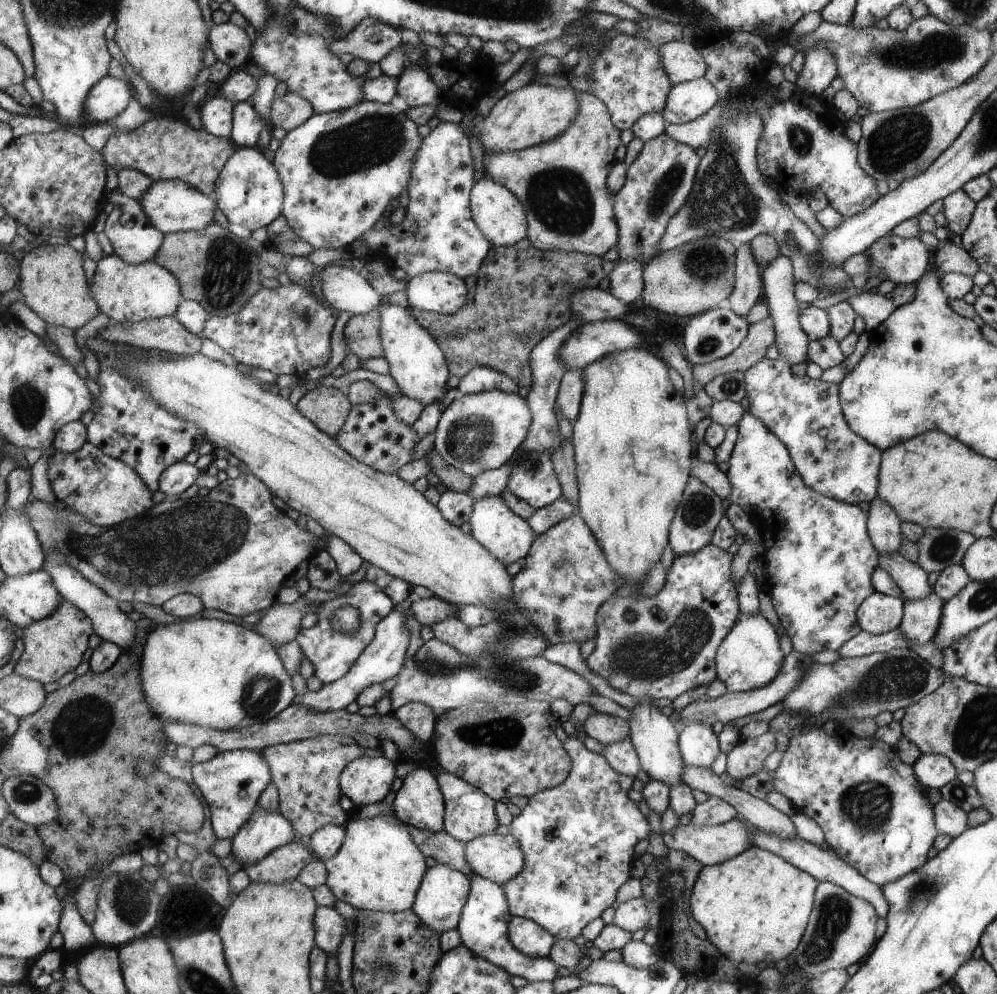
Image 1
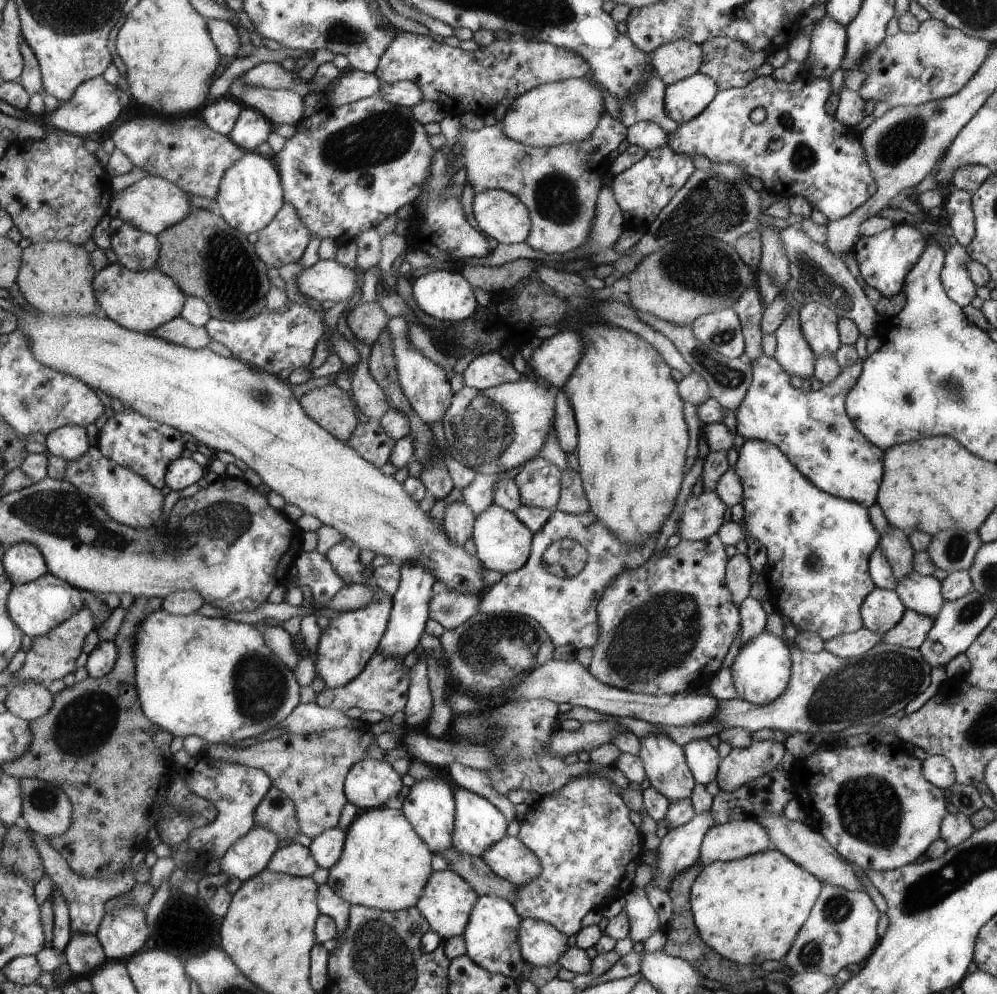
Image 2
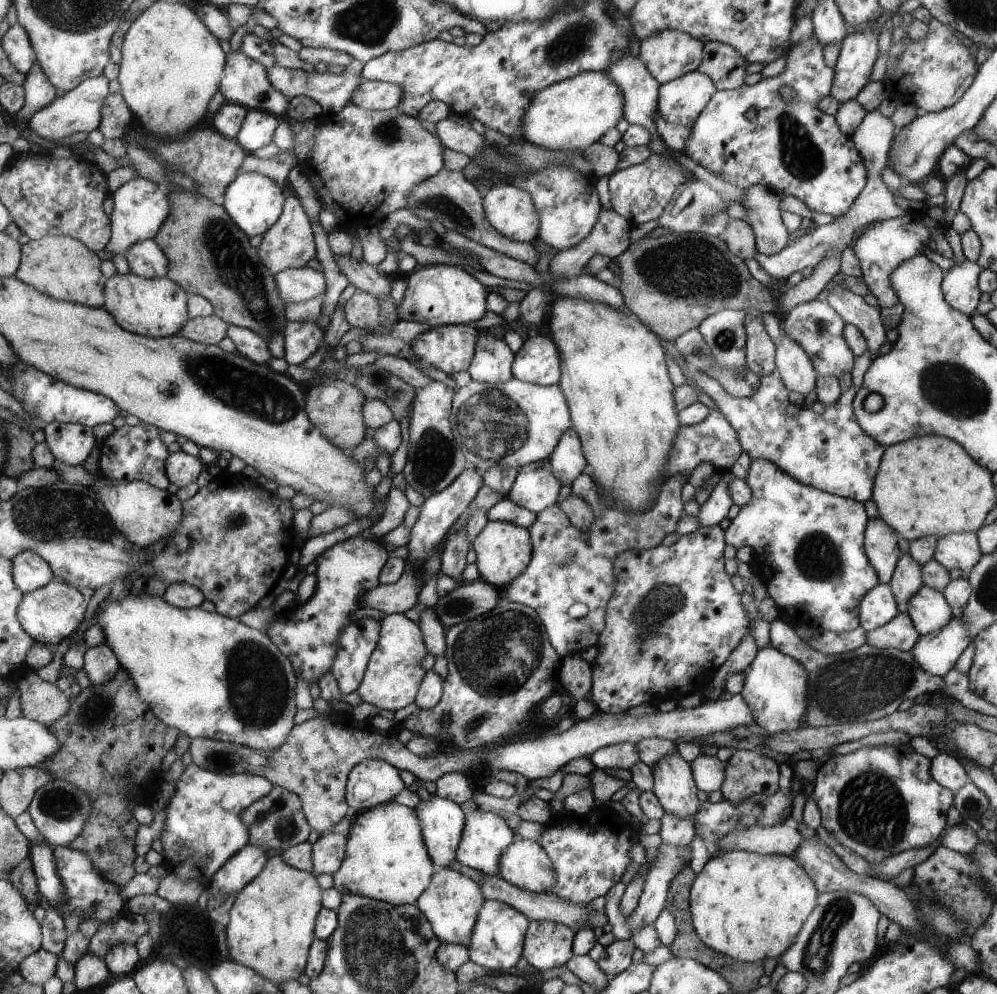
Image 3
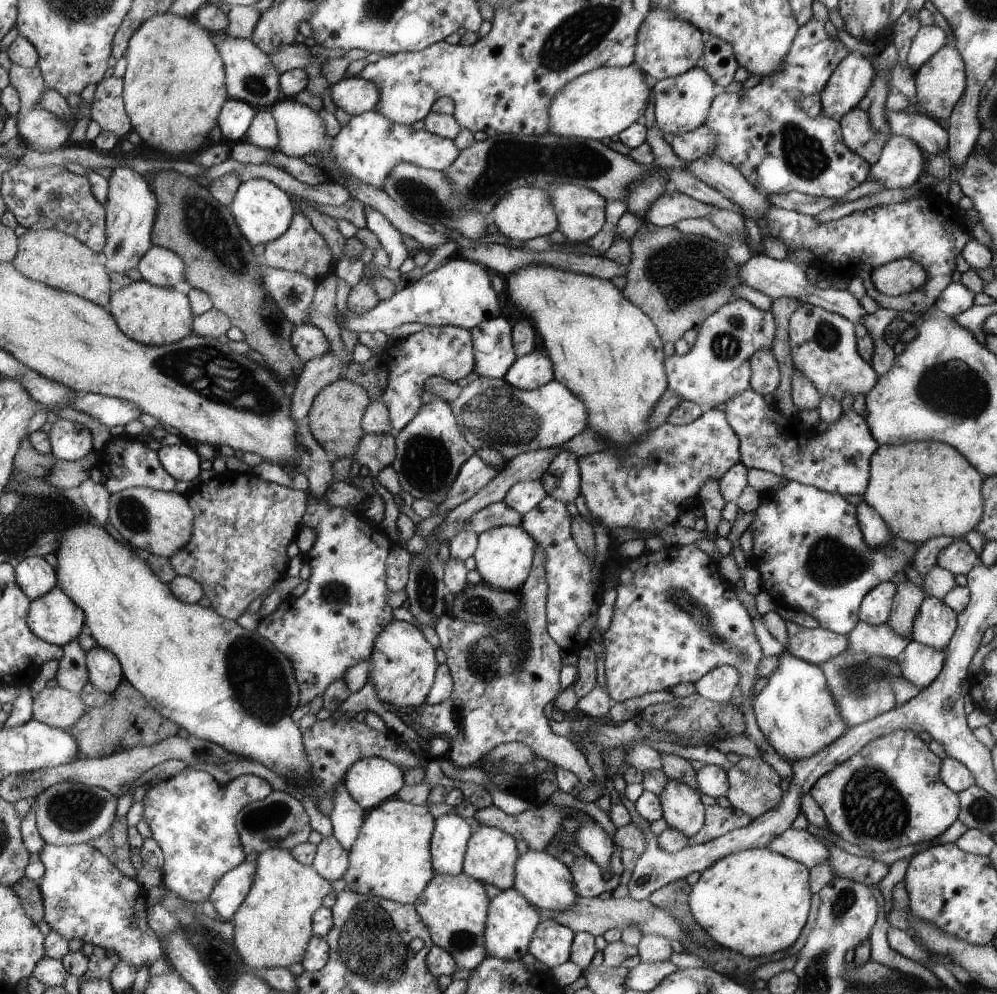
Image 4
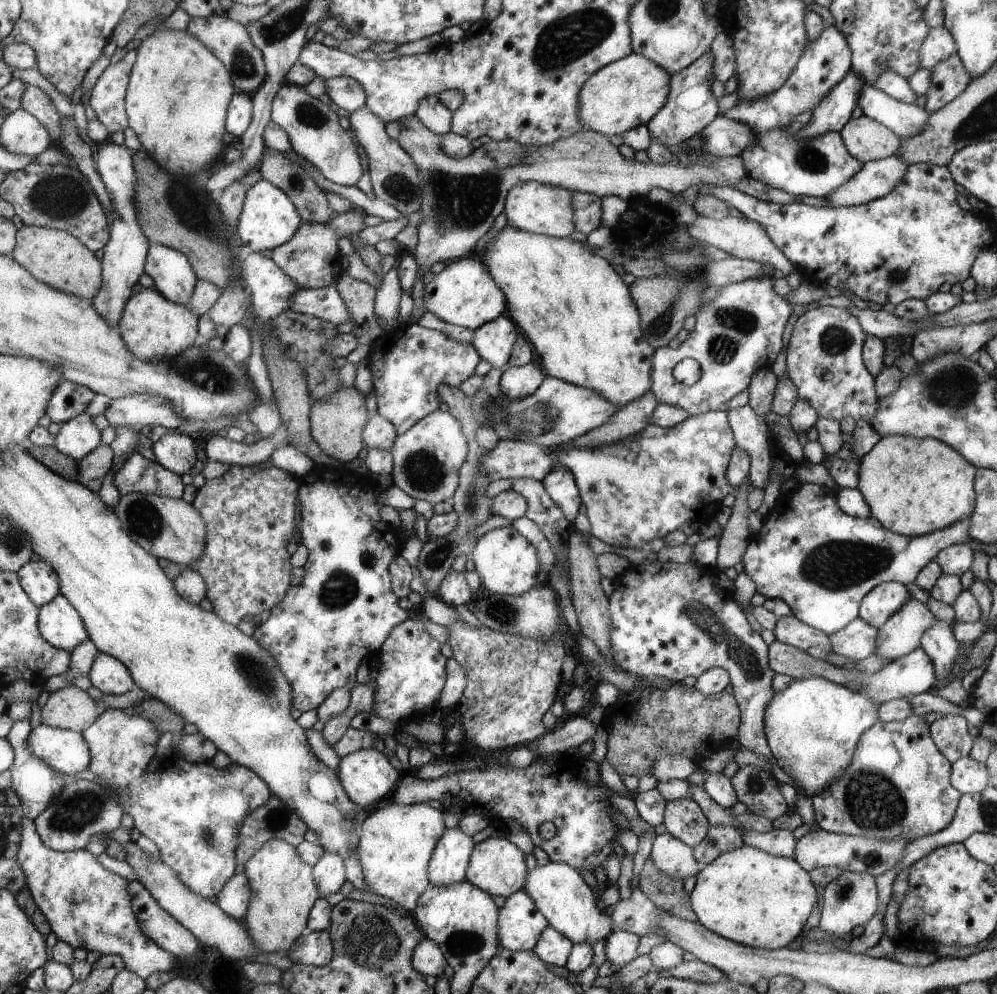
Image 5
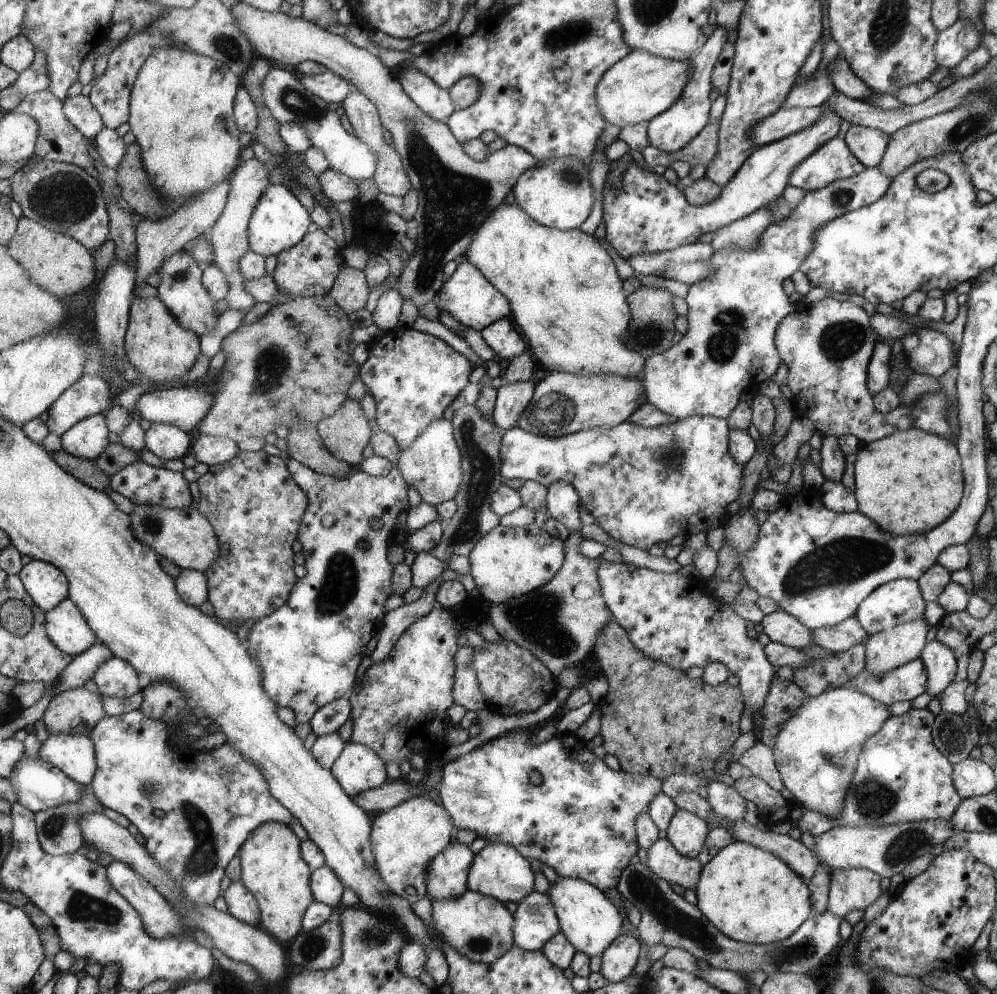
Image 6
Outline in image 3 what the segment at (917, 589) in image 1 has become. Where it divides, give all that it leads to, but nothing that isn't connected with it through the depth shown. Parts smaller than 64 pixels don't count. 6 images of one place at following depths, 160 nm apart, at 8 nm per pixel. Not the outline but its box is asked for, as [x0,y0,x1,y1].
[906,585,955,636]

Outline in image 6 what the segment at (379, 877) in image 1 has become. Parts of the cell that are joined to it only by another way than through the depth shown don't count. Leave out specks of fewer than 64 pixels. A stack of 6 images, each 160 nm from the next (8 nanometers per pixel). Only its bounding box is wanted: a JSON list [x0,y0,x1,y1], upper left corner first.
[372,795,454,905]

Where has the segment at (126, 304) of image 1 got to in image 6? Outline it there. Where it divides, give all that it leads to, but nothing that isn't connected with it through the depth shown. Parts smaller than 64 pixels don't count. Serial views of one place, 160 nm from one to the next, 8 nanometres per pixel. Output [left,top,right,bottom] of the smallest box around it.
[126,297,201,382]

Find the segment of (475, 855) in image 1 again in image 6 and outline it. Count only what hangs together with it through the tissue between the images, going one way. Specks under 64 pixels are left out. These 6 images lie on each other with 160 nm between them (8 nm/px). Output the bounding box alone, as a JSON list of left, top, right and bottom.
[546,877,621,958]

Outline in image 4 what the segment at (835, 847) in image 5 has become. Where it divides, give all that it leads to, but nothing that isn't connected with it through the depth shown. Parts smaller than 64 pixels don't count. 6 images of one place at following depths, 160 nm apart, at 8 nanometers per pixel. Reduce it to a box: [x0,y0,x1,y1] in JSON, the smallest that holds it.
[766,827,830,868]

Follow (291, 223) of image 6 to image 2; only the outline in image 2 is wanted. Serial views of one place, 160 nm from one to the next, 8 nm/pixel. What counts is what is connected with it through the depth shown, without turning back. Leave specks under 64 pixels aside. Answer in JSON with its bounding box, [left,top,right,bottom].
[215,151,286,234]

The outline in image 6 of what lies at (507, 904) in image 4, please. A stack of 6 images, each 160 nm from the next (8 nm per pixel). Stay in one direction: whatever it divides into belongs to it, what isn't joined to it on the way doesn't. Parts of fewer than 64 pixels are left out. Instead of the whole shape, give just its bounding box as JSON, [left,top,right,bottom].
[514,893,560,951]

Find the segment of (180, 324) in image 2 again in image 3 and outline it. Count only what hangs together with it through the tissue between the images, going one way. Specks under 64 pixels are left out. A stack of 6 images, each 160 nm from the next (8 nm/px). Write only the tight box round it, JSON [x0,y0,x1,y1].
[179,313,230,345]

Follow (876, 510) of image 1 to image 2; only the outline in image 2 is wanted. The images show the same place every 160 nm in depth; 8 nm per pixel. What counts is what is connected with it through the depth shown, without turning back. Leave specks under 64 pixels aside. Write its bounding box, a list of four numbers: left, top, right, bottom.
[877,527,915,584]

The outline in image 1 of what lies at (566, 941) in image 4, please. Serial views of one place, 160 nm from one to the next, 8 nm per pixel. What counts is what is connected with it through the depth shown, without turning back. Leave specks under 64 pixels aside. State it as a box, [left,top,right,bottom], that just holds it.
[510,917,554,957]

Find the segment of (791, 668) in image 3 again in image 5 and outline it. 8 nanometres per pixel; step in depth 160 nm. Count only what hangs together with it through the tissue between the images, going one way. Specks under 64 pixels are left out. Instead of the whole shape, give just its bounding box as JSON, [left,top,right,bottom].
[765,677,878,797]

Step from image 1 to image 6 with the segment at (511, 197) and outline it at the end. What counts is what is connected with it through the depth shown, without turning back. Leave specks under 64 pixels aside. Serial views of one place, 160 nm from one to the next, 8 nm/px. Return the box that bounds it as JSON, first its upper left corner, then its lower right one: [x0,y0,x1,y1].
[514,155,593,230]

